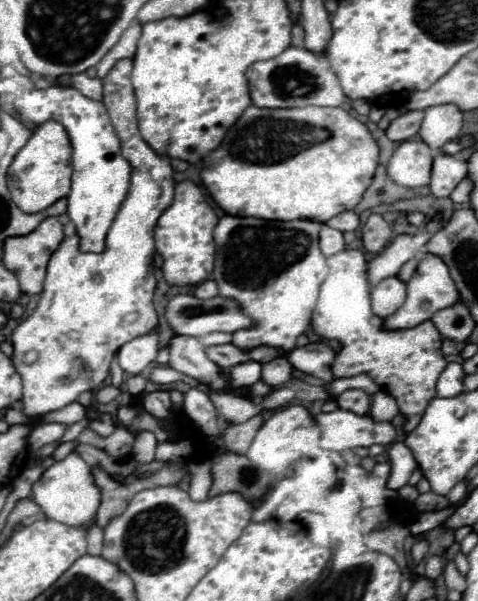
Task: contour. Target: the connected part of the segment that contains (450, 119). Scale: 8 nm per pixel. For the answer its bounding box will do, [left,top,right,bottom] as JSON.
[418,105,462,149]

